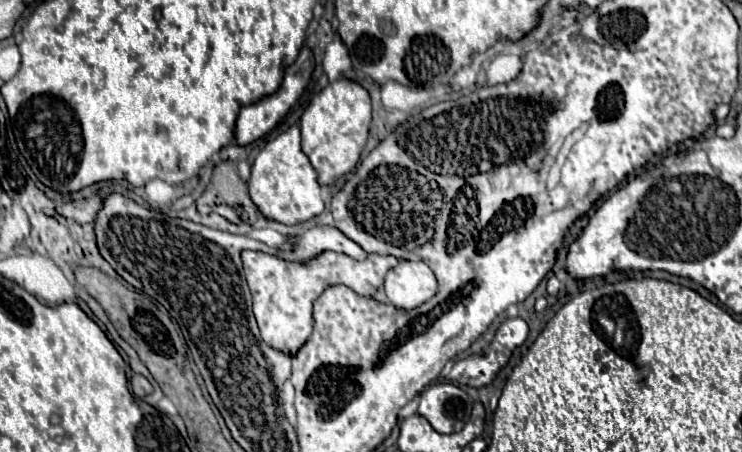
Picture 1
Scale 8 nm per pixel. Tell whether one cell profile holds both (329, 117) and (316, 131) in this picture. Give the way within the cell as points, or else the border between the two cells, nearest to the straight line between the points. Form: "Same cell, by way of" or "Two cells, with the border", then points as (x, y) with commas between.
Same cell, by way of (323, 124)

